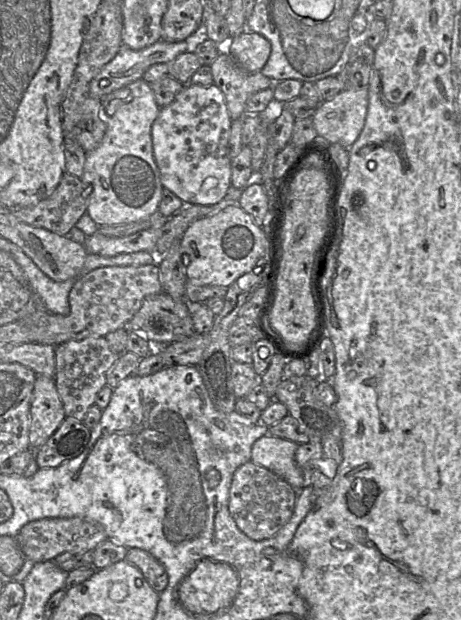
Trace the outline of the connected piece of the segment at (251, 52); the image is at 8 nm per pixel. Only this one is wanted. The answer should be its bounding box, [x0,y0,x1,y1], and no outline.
[229,29,271,72]

